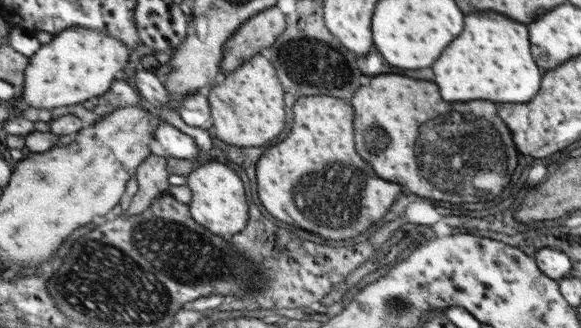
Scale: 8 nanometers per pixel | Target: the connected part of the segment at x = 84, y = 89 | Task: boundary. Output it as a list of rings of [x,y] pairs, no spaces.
[[[70,27],[54,34],[52,41],[41,45],[29,60],[21,96],[32,108],[52,111],[104,94],[114,82],[116,72],[128,64],[128,48],[120,37],[105,30]]]

